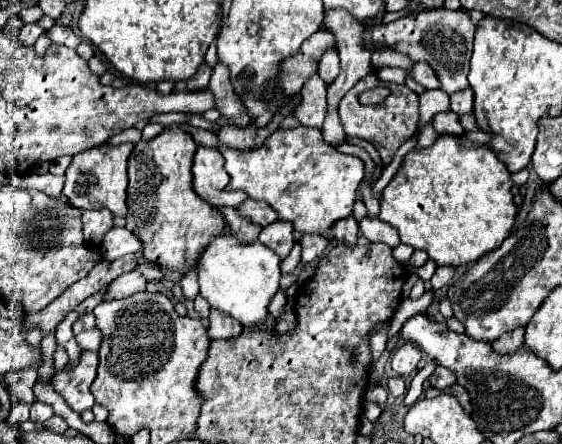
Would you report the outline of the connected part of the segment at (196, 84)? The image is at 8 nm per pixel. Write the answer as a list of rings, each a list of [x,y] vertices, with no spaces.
[[[203,62],[199,66],[199,72],[193,78],[175,82],[175,92],[181,92],[181,90],[203,90],[203,88],[209,86],[209,78],[211,78],[211,68]]]

